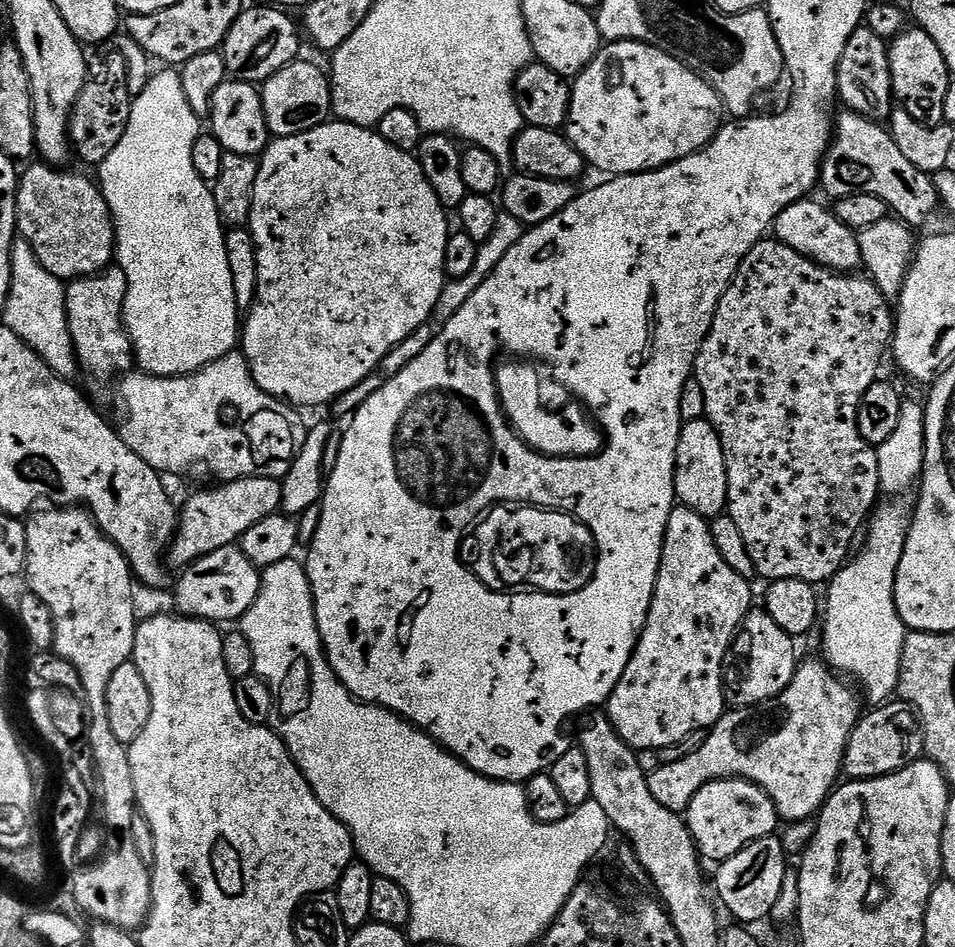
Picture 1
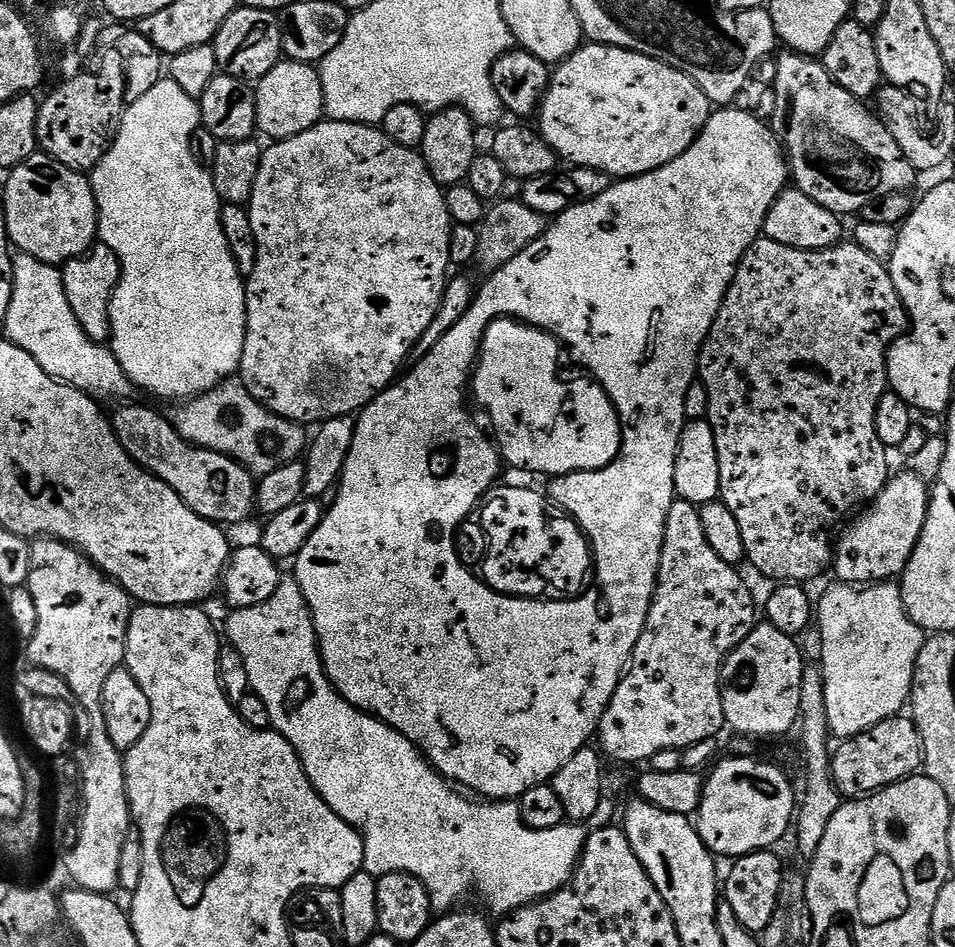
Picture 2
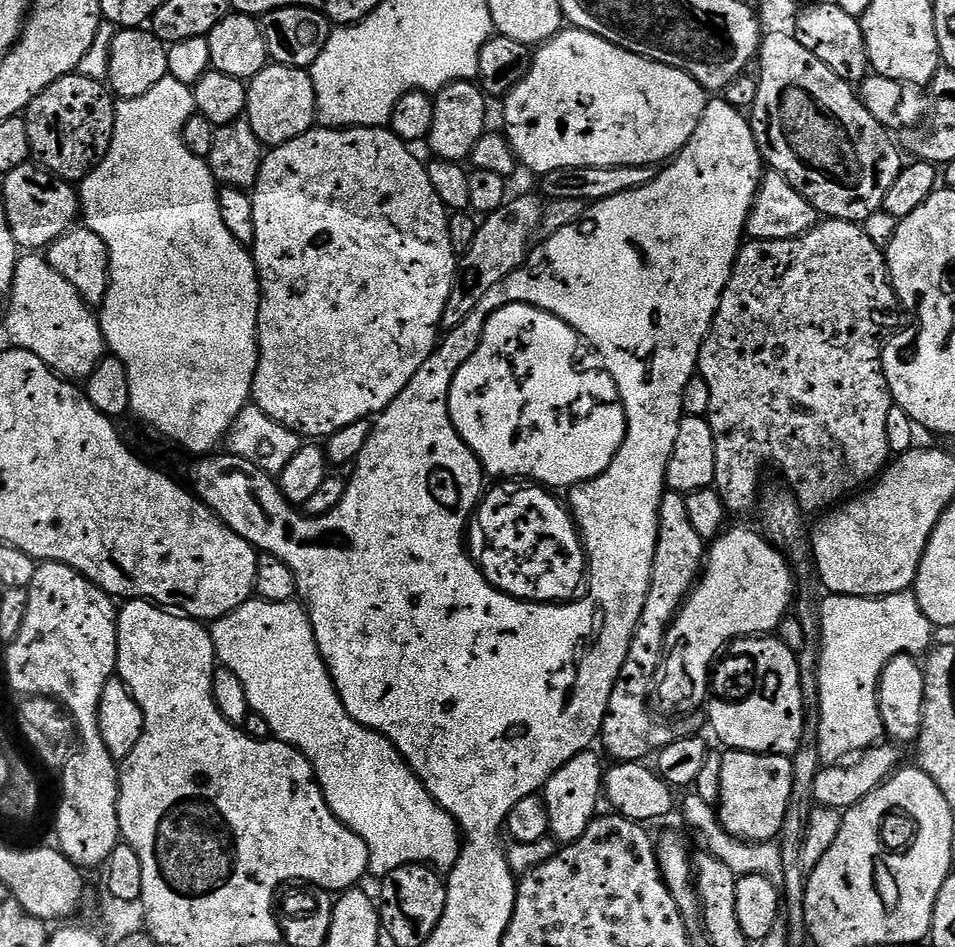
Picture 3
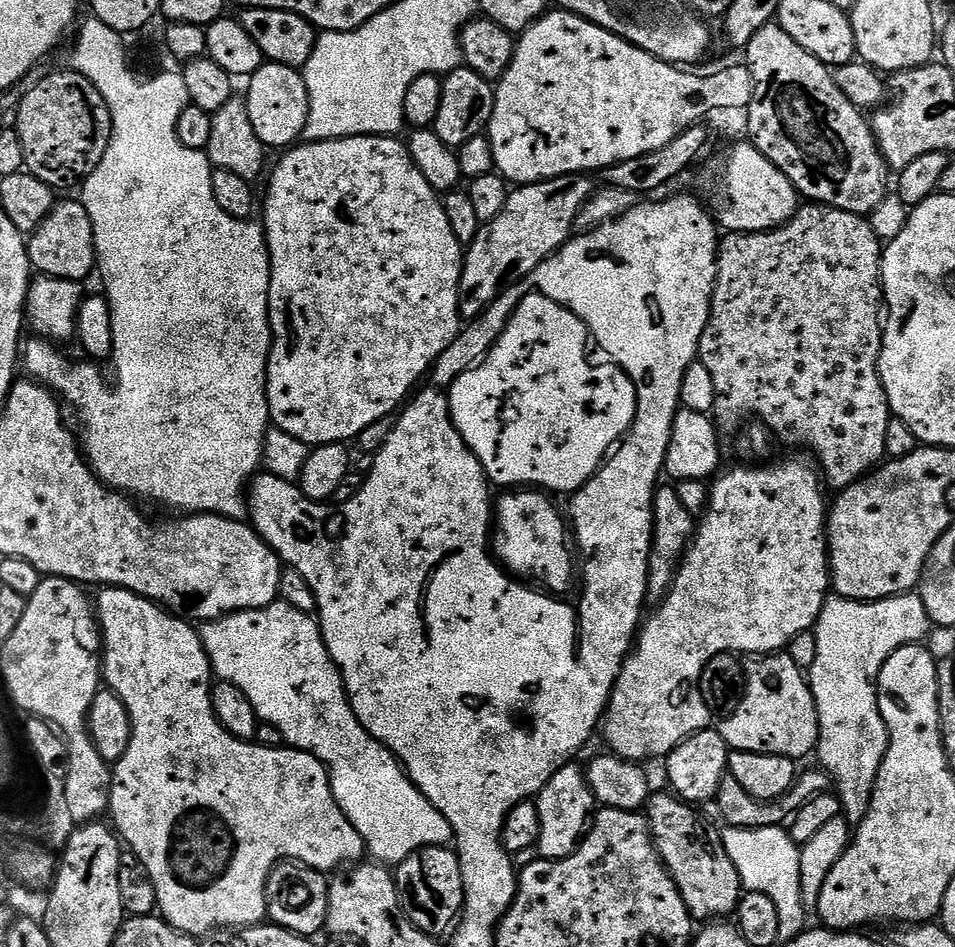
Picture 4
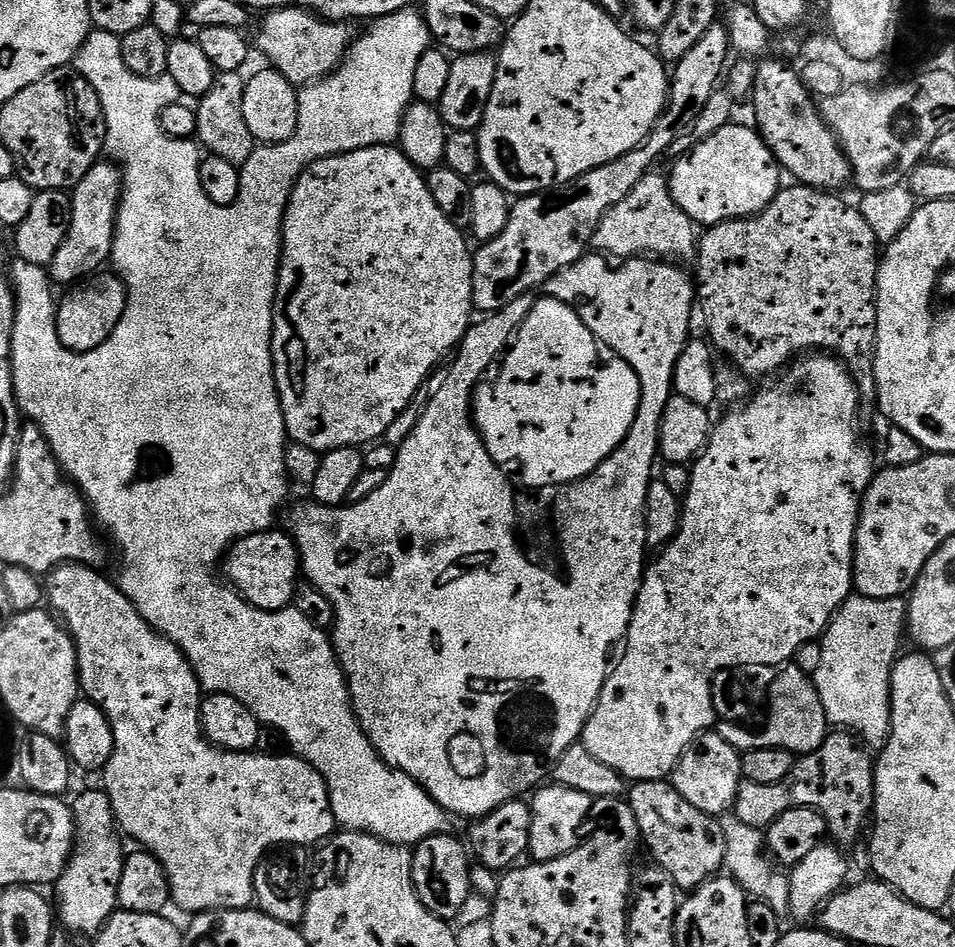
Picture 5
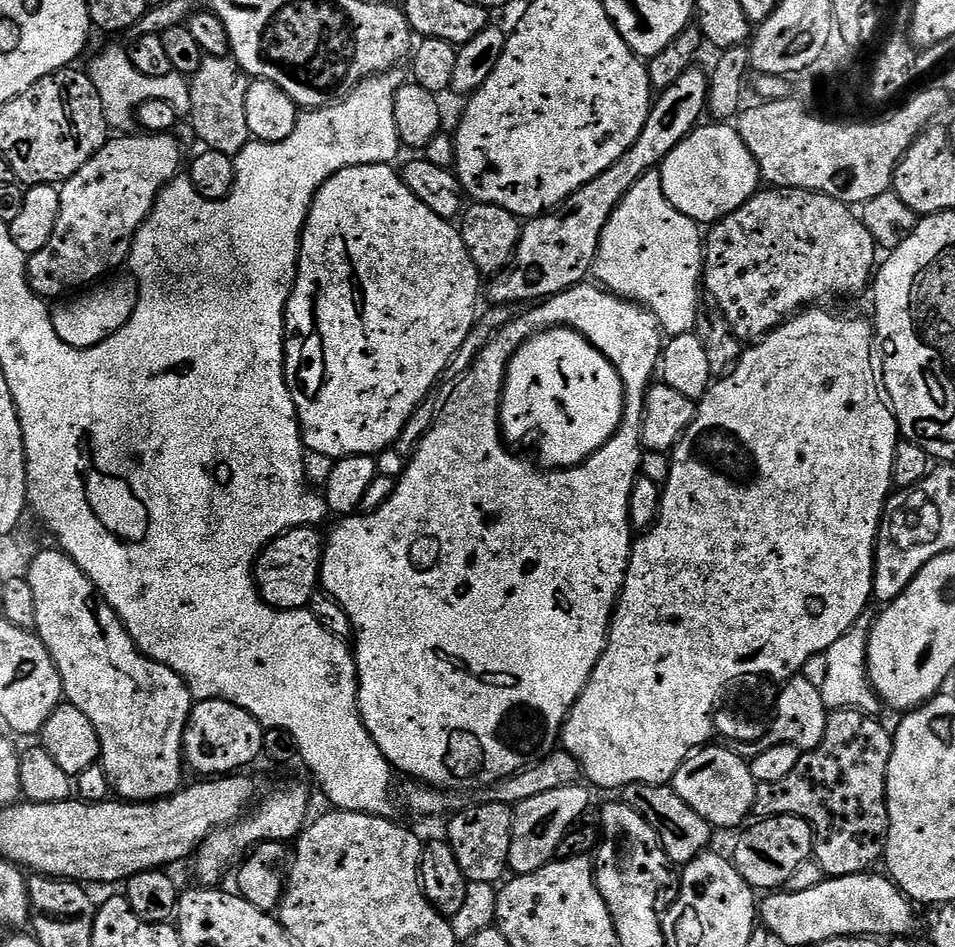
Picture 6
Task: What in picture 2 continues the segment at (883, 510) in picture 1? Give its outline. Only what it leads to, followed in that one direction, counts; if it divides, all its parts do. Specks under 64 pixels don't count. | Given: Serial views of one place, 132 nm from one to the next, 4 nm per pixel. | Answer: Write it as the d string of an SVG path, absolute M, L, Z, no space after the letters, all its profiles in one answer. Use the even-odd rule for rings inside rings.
M881 582L867 586L855 584L832 585L818 596L818 624L820 620L819 667L824 673L826 694L826 718L828 730L833 737L857 736L870 726L899 716L905 711L912 695L914 670L918 654L926 639L924 629L918 627L906 614L899 583Z

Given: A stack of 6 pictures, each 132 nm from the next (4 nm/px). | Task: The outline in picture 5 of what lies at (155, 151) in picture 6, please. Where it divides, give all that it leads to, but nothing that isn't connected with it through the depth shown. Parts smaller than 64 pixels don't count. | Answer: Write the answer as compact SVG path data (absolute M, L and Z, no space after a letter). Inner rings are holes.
M98 162L71 189L72 221L66 242L52 259L50 275L57 285L76 286L85 278L99 273L112 258L112 247L116 237L116 211L120 208L122 173L115 163Z

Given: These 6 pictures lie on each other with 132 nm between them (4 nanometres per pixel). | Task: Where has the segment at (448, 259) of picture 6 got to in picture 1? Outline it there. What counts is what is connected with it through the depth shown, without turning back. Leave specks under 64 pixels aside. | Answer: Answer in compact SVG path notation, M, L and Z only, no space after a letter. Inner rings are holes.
M332 118L302 134L277 136L264 149L259 162L258 182L254 182L252 213L248 219L252 241L256 244L258 286L256 303L252 305L242 324L242 351L259 391L300 410L320 408L323 404L331 405L342 394L346 394L346 390L354 390L354 386L358 386L362 378L380 367L386 354L390 354L390 350L394 350L398 342L410 338L414 330L433 319L436 303L446 283L444 259L450 235L449 213L444 204L438 202L434 186L426 182L426 174L413 153L398 150L398 146L390 146L390 142L386 142L379 131L348 124L344 120Z

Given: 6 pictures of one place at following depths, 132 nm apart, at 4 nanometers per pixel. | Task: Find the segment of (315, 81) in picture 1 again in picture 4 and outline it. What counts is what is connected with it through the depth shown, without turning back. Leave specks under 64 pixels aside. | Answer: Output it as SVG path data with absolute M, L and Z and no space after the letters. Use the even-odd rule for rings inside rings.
M265 62L251 76L247 84L248 93L246 93L246 99L248 109L250 110L250 123L254 126L254 134L258 134L258 138L264 143L265 149L272 150L272 148L280 148L279 150L284 150L289 146L295 145L304 135L306 118L310 110L310 98L306 90L303 71L291 68L285 64Z

